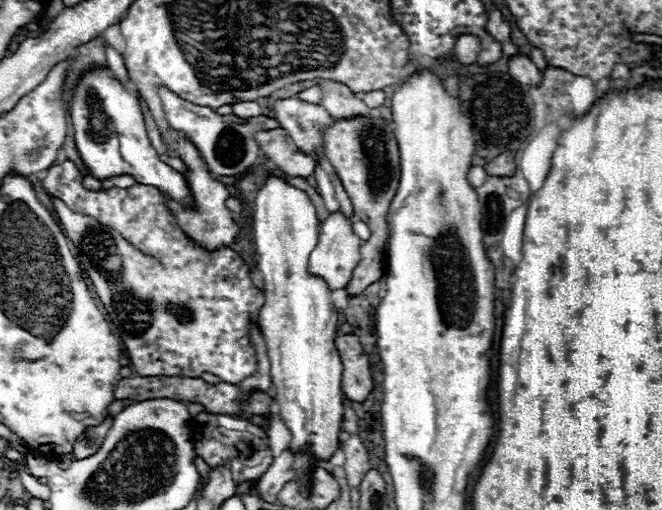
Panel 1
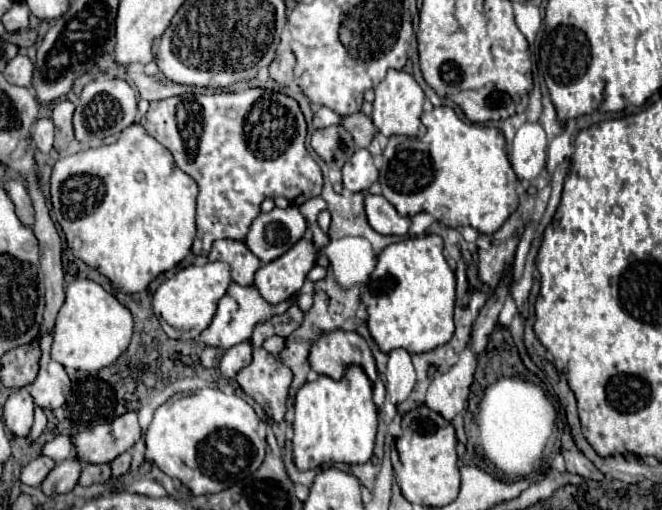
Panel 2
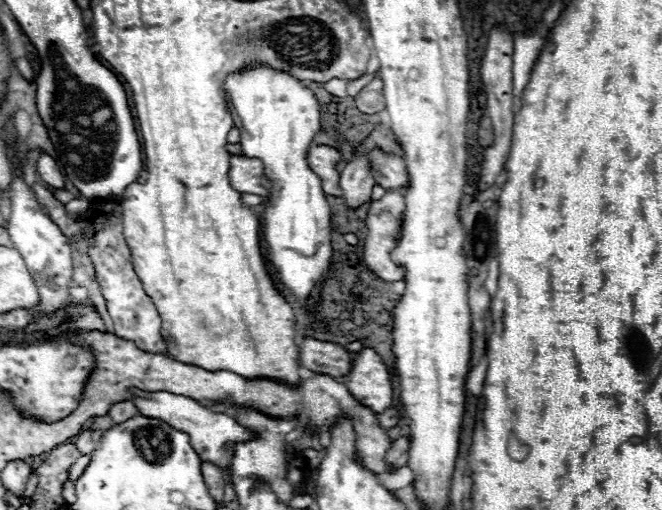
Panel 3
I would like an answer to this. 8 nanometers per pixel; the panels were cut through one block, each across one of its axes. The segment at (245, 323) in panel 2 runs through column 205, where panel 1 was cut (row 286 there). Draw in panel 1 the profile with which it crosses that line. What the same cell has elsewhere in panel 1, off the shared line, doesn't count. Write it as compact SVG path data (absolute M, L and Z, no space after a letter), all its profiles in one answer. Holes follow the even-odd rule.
M332 212L322 224L320 224L320 232L318 232L318 244L310 254L310 272L316 276L322 276L332 290L338 288L346 288L354 266L360 260L360 244L362 240L354 234L352 230L352 220L348 216L344 216L342 212Z

